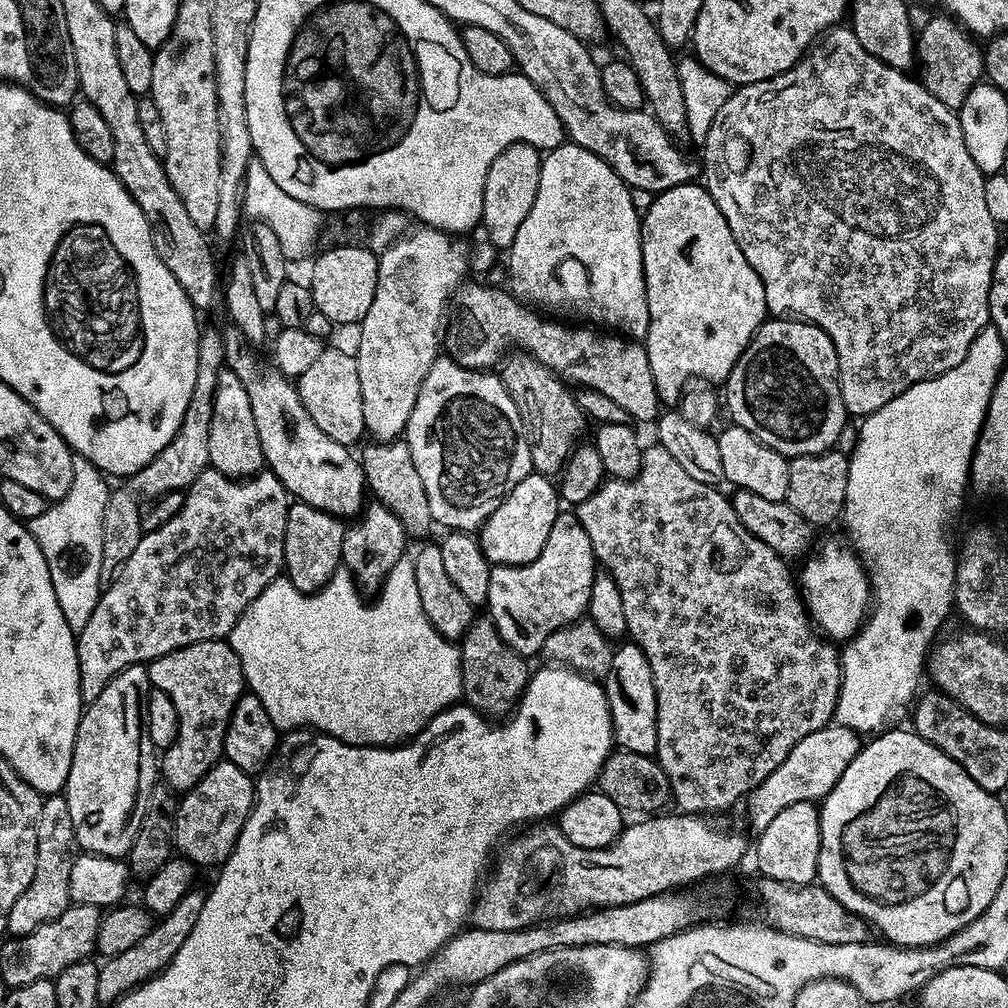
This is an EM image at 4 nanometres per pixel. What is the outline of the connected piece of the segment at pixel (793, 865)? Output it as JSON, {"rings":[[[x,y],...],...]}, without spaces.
{"rings":[[[796,802],[794,806],[786,806],[782,814],[774,817],[770,826],[759,829],[757,840],[754,840],[754,856],[756,852],[756,864],[760,867],[761,877],[777,880],[783,884],[795,884],[803,886],[811,884],[817,879],[818,850],[820,849],[820,810],[813,802]]]}

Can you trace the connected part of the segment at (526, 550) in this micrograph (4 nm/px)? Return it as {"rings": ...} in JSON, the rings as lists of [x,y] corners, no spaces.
{"rings":[[[533,474],[522,478],[479,529],[478,539],[484,557],[493,566],[534,562],[534,558],[542,554],[542,546],[546,546],[546,538],[550,538],[550,526],[554,526],[561,511],[557,485],[547,475]]]}

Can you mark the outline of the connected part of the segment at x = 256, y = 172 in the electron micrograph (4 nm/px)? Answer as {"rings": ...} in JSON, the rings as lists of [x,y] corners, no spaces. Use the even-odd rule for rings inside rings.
{"rings":[[[255,158],[246,166],[244,216],[250,218],[249,221],[270,226],[282,246],[282,254],[290,262],[302,259],[315,246],[326,220],[325,213],[320,209],[306,202],[298,202],[298,198],[290,198],[290,194],[286,194],[286,190],[279,188],[278,182],[270,178],[266,166],[262,166],[262,162]]]}

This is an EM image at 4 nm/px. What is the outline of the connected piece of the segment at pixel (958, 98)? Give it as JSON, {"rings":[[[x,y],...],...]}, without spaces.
{"rings":[[[947,14],[939,15],[929,15],[926,26],[918,32],[918,79],[926,90],[930,90],[930,94],[934,94],[934,98],[938,98],[938,102],[942,102],[942,106],[958,110],[970,90],[981,83],[984,76],[984,53],[967,28]]]}

